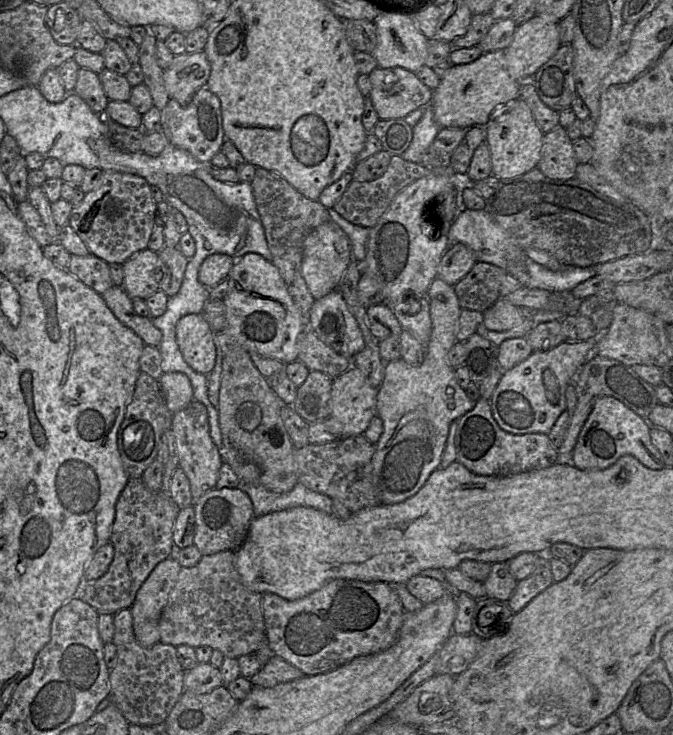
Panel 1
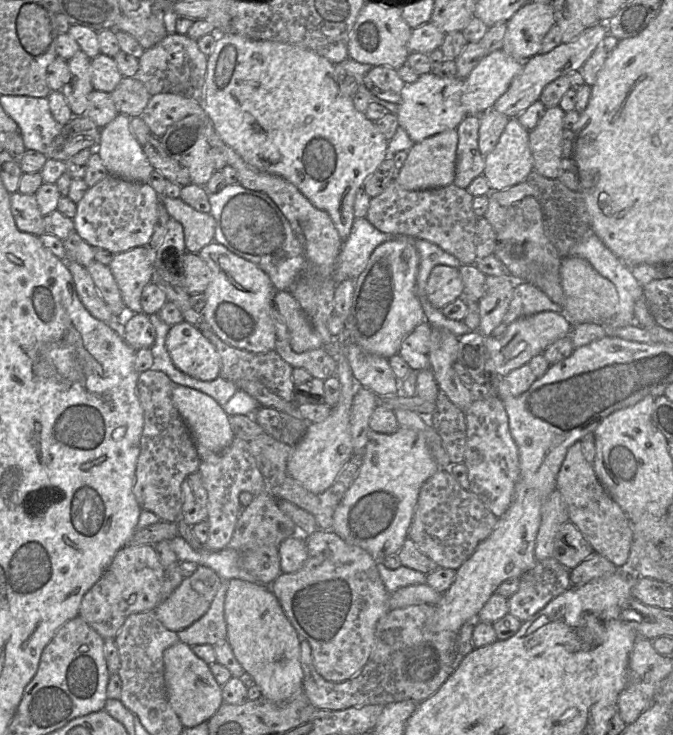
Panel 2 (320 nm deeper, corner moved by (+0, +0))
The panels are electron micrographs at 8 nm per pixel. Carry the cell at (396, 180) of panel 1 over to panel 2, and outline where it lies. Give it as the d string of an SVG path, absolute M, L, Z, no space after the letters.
M395 178L380 195L371 198L367 215L365 217L381 232L390 235L401 235L427 240L453 255L461 264L475 265L475 233L478 217L472 208L473 198L474 196L472 196L467 189L462 189L455 184L441 188L413 191L403 188Z

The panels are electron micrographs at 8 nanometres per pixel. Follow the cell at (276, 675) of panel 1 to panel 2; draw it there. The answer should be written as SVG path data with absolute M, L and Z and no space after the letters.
M430 604L389 610L377 622L374 646L366 664L355 676L340 682L326 680L317 672L311 647L307 640L300 638L302 690L317 709L341 710L353 706L388 705L403 700L413 700L417 703L424 701L444 684L463 658L475 648L472 633L477 620L465 623L457 631L434 632L434 615L435 605Z

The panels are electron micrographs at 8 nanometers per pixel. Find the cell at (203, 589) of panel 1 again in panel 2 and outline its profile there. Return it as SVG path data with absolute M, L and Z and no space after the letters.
M222 581L208 611L193 624L177 633L179 641L187 645L216 645L227 640L224 603L228 582Z

